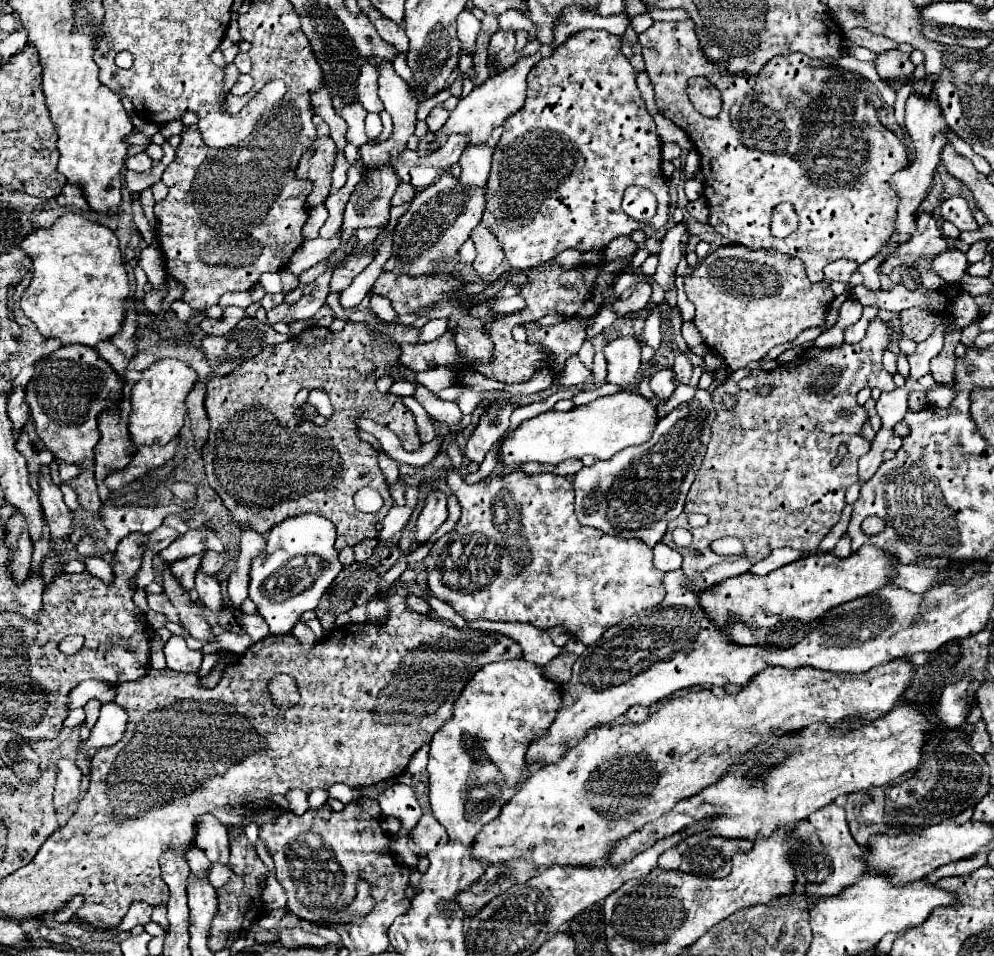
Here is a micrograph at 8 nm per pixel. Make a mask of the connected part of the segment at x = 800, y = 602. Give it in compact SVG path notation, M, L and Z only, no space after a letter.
M869 544L861 546L861 550L847 558L837 558L831 552L807 554L787 566L769 572L767 576L747 572L729 578L711 590L705 590L701 594L701 606L719 626L723 626L729 618L733 622L743 620L751 628L775 626L789 618L811 622L839 604L863 598L865 594L891 584L897 574L897 564L897 558L891 558L891 554L885 554L881 548Z

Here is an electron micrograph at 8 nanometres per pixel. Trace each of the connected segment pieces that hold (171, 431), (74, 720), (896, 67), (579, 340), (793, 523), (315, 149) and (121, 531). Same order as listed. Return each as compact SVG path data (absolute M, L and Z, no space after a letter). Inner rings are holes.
M159 360L143 372L143 378L133 386L131 392L131 412L129 412L129 434L133 448L143 446L165 446L181 430L185 418L185 398L195 386L195 370L179 360Z
M77 708L77 710L71 710L71 712L69 712L69 716L65 718L63 726L65 726L65 728L77 728L83 720L85 720L85 712L83 712L83 708Z
M889 50L879 54L875 58L875 66L877 66L879 78L883 82L889 82L893 88L897 88L897 84L909 78L909 74L913 74L913 68L915 68L909 60L909 54L903 54L899 50Z
M565 320L551 326L527 324L527 340L547 346L557 360L553 362L553 370L561 372L565 368L565 360L579 352L585 340L585 322L581 320Z
M875 318L871 320L865 338L857 344L843 344L841 348L827 348L827 350L807 348L793 362L779 364L775 370L769 372L741 368L729 376L727 384L715 390L717 418L711 424L713 432L711 442L707 446L701 470L697 472L697 478L687 494L685 510L669 524L663 538L667 546L675 546L671 536L675 528L685 528L693 534L693 542L687 548L681 546L675 548L683 556L683 572L689 574L689 578L695 580L695 576L699 576L701 572L723 560L737 560L737 556L725 558L709 550L709 544L713 540L725 536L741 538L745 544L745 556L751 562L767 558L777 548L793 548L801 550L803 554L817 552L819 542L841 518L841 512L845 508L845 490L853 482L857 482L859 456L863 456L871 448L871 442L861 436L861 426L867 414L863 406L857 404L857 392L867 386L869 388L877 386L887 392L895 390L893 376L883 368L881 362L883 350L887 350L889 344L889 336L891 336L889 326L881 318ZM743 374L757 376L755 388L751 390L739 388ZM763 388L769 388L765 396L761 394ZM725 394L733 394L737 398L733 408L723 406L721 398ZM691 512L705 514L709 522L703 528L691 528L689 526Z
M325 136L315 138L311 148L305 150L305 154L299 160L299 166L295 170L297 178L313 182L313 190L307 200L309 208L315 208L329 196L333 158L335 158L335 142L329 136Z
M107 504L105 508L101 508L105 526L109 530L105 544L109 552L115 552L117 542L121 538L125 538L131 532L143 532L149 534L153 530L157 530L157 526L163 524L163 520L167 518L167 514L179 514L181 518L185 518L181 506L177 504L159 504L159 506L143 506L143 504L129 504L129 506L113 506Z

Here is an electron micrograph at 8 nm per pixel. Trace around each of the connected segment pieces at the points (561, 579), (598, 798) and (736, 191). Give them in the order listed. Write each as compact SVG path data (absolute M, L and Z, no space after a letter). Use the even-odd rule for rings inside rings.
M451 468L445 470L445 482L459 498L461 518L451 532L433 544L423 562L431 592L453 606L467 622L529 622L543 630L561 624L589 646L623 618L653 608L665 598L663 572L653 566L651 548L645 542L637 542L637 538L625 540L581 526L573 512L573 484L567 478L555 474L527 476L515 470L469 486L463 482L461 472Z
M897 658L893 662L887 662L887 664L881 664L873 670L867 670L863 674L851 674L849 678L845 678L845 674L833 674L833 672L825 672L825 670L813 670L811 666L801 666L801 670L785 670L785 668L769 668L769 670L763 670L761 674L757 674L753 678L753 682L749 682L749 686L743 686L737 694L725 694L723 698L717 698L711 690L703 688L703 690L691 690L683 696L675 696L667 702L663 702L659 706L657 712L653 712L649 716L647 722L643 724L603 724L603 726L595 726L593 730L587 732L585 740L579 742L577 746L573 746L559 762L555 764L549 764L541 770L537 770L531 778L527 778L523 782L523 786L517 790L517 794L503 806L501 814L483 826L483 830L477 834L477 840L475 840L475 848L473 848L473 856L479 860L479 862L487 862L487 864L497 864L497 862L505 862L505 860L513 860L517 856L517 852L521 850L531 850L531 856L527 856L529 860L533 860L537 866L551 866L551 864L573 864L573 866L579 866L579 864L593 864L593 862L599 862L599 860L605 860L609 856L609 850L613 850L613 846L621 840L621 838L627 838L629 834L633 834L635 830L639 830L641 826L653 822L655 818L659 818L661 814L669 812L679 800L683 798L689 798L697 792L701 792L705 786L717 782L733 764L741 762L743 760L743 754L749 754L753 748L761 746L761 742L769 740L771 734L785 734L785 732L791 732L791 730L801 730L801 728L807 728L809 724L813 722L829 722L829 726L835 726L835 724L841 724L843 720L849 720L849 718L855 718L855 716L861 716L865 714L865 720L875 720L883 714L887 714L895 702L901 698L901 694L905 692L905 686L909 686L909 682L913 680L913 664L909 658Z
M683 20L683 22L653 22L653 26L649 30L645 30L643 34L639 34L639 42L643 46L641 54L643 54L643 60L645 60L645 70L647 70L649 78L651 78L651 82L653 82L653 86L655 86L657 110L665 118L673 120L681 130L685 130L685 134L689 134L689 138L695 144L695 150L701 156L701 172L705 176L703 194L707 198L709 212L711 212L709 214L709 224L721 236L725 236L733 244L743 244L747 248L775 248L775 250L779 250L783 254L801 258L811 282L821 282L823 280L823 268L829 262L835 262L835 260L841 260L841 258L849 258L849 260L853 260L857 264L863 264L863 262L867 262L871 256L875 256L887 244L889 236L895 230L895 212L897 212L897 192L889 186L889 178L893 178L893 174L897 170L903 170L905 164L909 162L907 160L907 148L905 148L905 144L891 130L887 130L877 120L875 108L867 102L867 94L861 90L861 82L857 80L857 76L851 70L845 70L845 68L839 68L839 66L829 66L829 64L825 64L825 62L821 62L817 58L809 58L809 56L805 56L801 52L795 52L795 54L789 54L789 56L771 58L761 68L761 72L755 74L755 76L753 74L751 76L747 76L747 74L731 76L729 70L717 66L715 62L709 62L709 58L705 58L705 54L701 54L701 44L697 42L697 34L695 34L693 20ZM691 76L705 76L709 82L713 82L713 86L719 88L721 98L723 98L721 116L717 116L717 118L705 118L699 112L695 112L693 104L687 98L687 80ZM779 202L791 202L793 208L795 208L795 212L799 214L799 228L793 234L789 234L787 238L775 238L771 234L771 230L769 230L771 210Z

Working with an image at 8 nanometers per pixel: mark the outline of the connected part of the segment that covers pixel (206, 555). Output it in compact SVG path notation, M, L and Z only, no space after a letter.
M205 550L203 552L203 560L201 560L201 570L205 574L215 574L221 570L221 566L225 564L225 556L227 552L215 552L215 550Z

